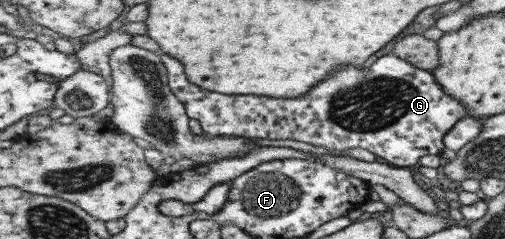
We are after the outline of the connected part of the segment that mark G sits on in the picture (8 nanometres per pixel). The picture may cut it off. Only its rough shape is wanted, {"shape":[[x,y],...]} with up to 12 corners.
{"shape":[[392,53],[299,99],[209,92],[161,56],[213,136],[438,156],[469,116]]}

